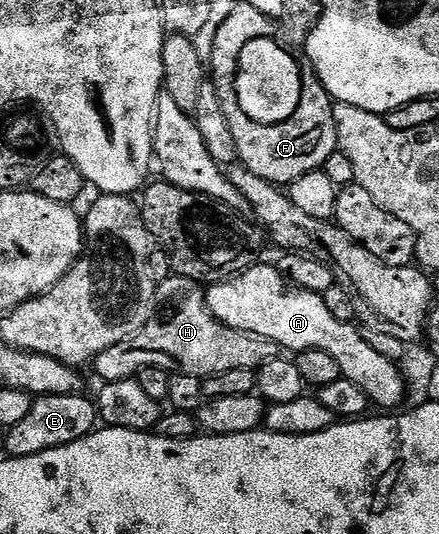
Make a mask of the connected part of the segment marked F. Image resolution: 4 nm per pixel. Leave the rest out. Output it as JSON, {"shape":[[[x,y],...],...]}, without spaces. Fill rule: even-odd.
{"shape":[[[318,76],[315,80],[306,80],[306,92],[302,98],[304,100],[298,114],[288,114],[286,118],[280,118],[280,122],[272,122],[272,126],[252,126],[238,108],[224,108],[228,126],[232,126],[232,135],[236,138],[241,167],[279,186],[289,186],[296,178],[321,169],[323,162],[338,146],[334,104]]]}

